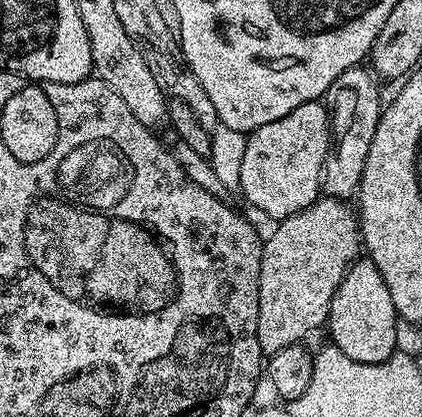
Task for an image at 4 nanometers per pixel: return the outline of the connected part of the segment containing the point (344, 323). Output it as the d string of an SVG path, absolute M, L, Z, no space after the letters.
M367 259L353 261L348 266L328 312L326 329L332 332L331 344L337 345L347 357L358 363L377 365L397 352L396 321L394 299L390 299L390 291L382 275L378 275L378 267L374 267L374 263Z

